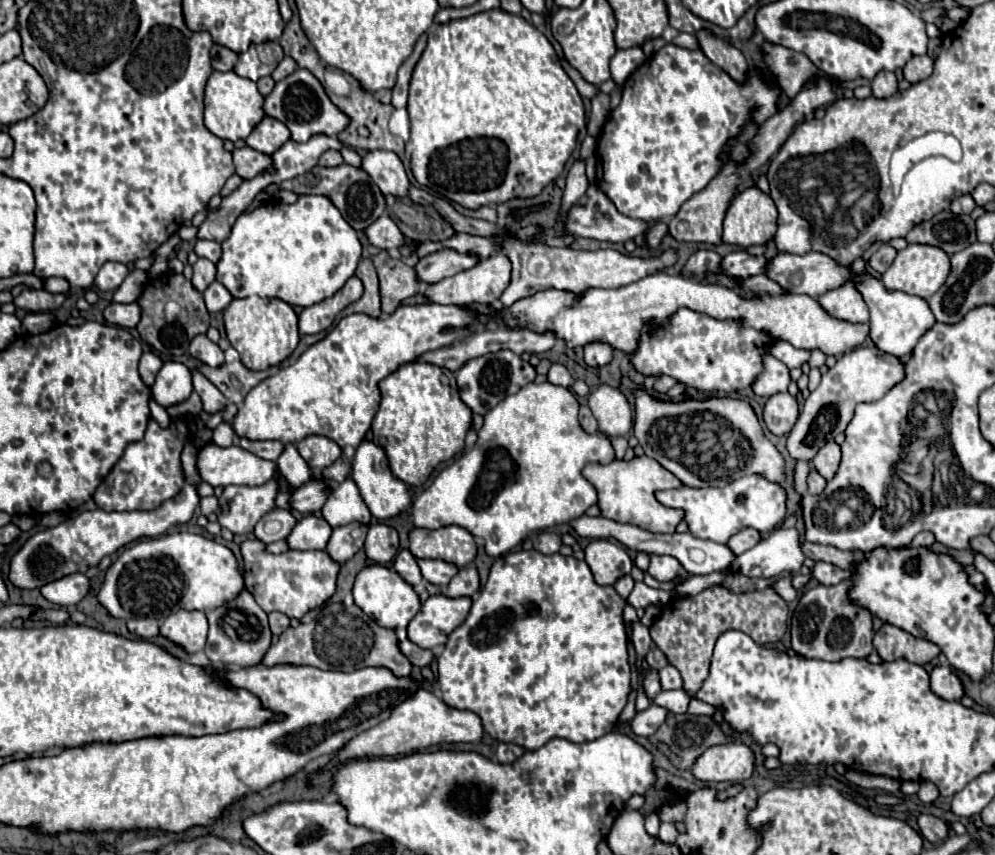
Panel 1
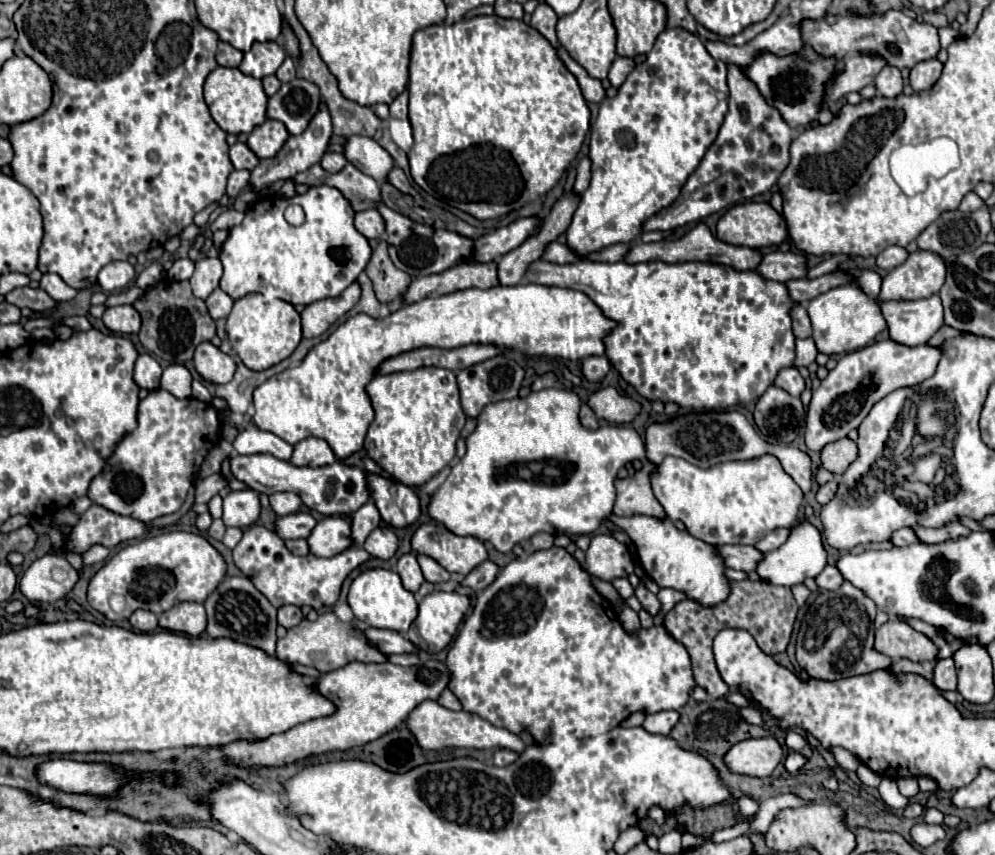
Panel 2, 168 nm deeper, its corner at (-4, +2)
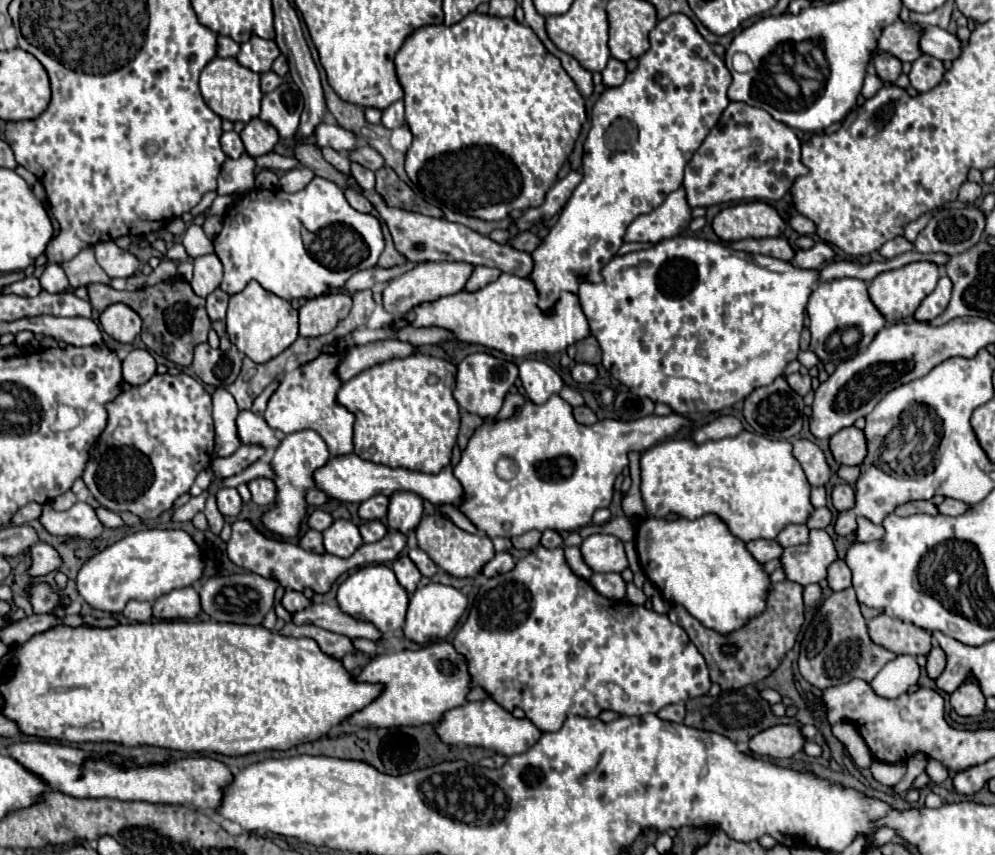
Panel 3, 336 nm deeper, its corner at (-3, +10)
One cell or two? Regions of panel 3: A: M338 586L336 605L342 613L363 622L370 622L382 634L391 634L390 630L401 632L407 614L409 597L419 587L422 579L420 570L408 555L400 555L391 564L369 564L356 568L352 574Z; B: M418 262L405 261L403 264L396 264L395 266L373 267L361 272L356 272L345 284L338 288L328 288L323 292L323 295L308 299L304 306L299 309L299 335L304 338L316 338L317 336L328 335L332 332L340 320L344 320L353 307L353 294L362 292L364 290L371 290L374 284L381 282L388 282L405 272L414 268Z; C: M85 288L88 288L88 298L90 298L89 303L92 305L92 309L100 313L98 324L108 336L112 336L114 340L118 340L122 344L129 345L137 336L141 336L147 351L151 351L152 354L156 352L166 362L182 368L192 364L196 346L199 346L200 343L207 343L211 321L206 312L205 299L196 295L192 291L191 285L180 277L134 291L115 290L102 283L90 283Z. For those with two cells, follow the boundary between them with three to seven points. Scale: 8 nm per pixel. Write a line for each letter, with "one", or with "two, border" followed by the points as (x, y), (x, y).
A: two, border (390, 564), (389, 566), (399, 585), (408, 597)
B: two, border (323, 295), (336, 293), (352, 295)
C: two, border (100, 313), (114, 303), (124, 303), (140, 318), (140, 335)

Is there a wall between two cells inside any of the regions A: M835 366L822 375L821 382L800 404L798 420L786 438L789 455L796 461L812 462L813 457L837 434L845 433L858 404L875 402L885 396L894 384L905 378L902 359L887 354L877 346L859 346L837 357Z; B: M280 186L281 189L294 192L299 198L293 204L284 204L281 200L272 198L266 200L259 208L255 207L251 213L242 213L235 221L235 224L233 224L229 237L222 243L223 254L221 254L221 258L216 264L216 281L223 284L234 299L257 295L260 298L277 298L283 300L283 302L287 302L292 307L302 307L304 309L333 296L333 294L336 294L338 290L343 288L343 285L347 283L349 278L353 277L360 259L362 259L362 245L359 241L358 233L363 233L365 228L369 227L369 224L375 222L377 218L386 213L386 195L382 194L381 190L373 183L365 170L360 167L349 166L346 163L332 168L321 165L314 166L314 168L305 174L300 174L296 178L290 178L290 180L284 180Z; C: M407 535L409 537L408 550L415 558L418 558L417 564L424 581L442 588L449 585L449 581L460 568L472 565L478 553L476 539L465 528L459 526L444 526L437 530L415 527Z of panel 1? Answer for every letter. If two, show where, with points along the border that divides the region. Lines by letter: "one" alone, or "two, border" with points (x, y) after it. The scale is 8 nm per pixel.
A: one
B: two, border (298, 195), (300, 193), (325, 195), (342, 217), (358, 232)
C: two, border (418, 559), (442, 559), (459, 568)

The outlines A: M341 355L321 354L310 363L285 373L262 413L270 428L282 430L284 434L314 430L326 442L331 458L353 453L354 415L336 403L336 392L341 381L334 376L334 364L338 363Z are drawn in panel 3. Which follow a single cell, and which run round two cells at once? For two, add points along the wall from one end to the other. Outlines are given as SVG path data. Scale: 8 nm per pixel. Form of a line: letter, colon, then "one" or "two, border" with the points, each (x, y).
A: one

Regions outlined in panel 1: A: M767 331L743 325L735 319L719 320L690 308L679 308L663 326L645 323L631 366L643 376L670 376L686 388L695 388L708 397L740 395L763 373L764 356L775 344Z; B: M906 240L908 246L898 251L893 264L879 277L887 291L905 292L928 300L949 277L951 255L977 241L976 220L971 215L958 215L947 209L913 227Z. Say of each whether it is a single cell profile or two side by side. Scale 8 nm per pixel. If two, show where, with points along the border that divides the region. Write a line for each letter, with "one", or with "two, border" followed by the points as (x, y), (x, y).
A: one
B: two, border (908, 244), (926, 243), (935, 245), (949, 257)

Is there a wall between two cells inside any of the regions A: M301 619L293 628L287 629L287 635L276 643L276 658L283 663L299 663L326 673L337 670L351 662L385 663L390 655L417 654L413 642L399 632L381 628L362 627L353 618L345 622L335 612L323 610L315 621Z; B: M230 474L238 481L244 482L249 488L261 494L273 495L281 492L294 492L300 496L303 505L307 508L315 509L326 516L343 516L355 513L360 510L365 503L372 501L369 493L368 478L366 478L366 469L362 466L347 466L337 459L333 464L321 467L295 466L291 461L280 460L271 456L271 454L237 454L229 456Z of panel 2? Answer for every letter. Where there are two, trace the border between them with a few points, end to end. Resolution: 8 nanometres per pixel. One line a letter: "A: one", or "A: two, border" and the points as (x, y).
A: two, border (364, 627), (365, 636), (388, 656)
B: one

